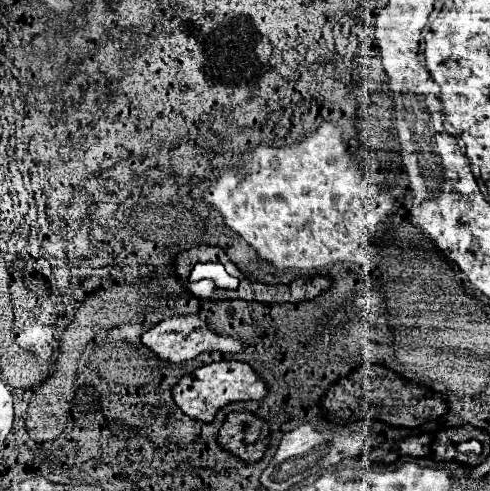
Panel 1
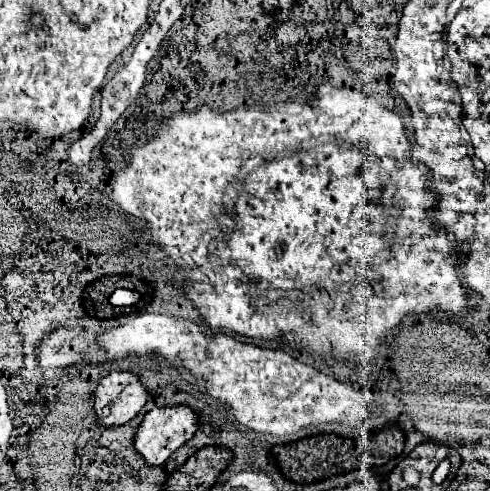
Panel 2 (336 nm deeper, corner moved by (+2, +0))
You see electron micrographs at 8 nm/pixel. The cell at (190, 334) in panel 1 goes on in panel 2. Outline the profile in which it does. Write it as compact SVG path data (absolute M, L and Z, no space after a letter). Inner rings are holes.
M111 371L95 387L95 415L101 427L119 427L131 421L147 401L139 377L127 371Z

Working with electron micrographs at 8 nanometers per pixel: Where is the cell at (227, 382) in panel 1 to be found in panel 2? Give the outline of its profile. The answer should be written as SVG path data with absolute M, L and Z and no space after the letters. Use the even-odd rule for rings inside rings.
M179 405L179 407L155 407L151 409L145 419L141 421L141 425L137 427L135 435L133 435L133 447L135 451L145 459L147 465L151 467L159 467L163 465L169 455L179 449L185 441L189 441L193 437L193 433L197 431L197 413L193 413L187 405Z

